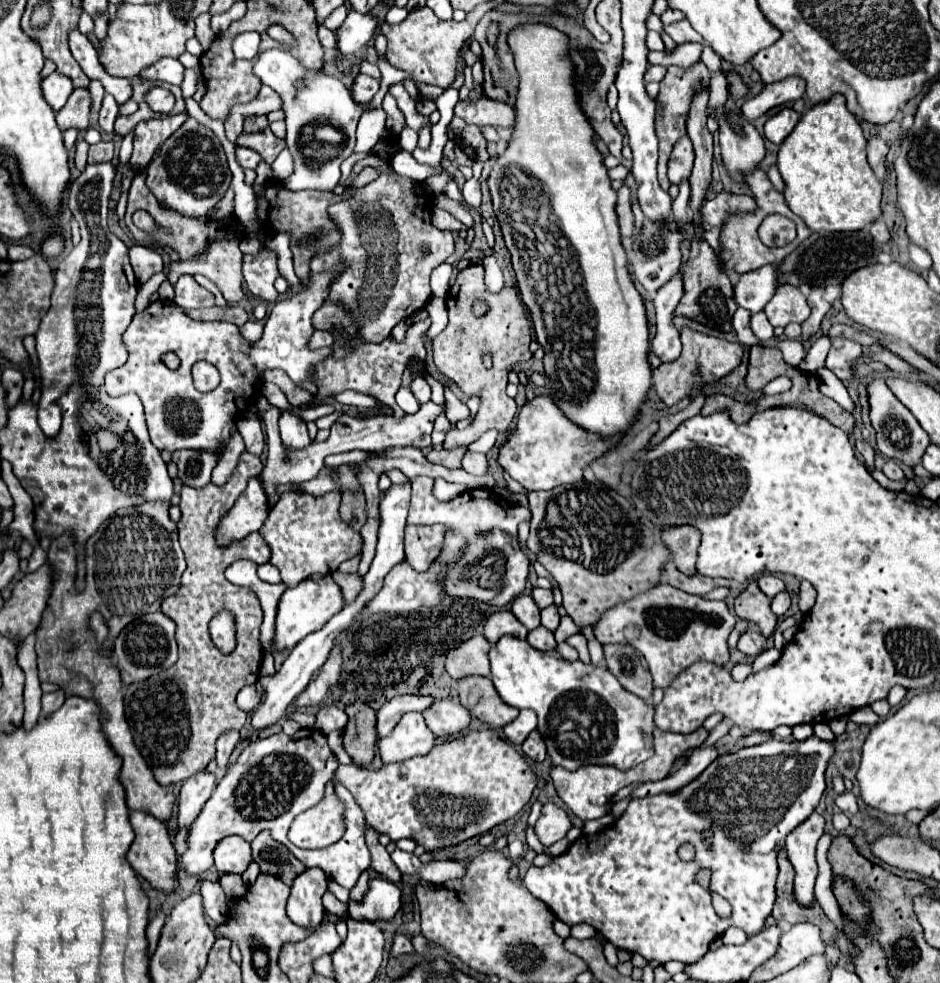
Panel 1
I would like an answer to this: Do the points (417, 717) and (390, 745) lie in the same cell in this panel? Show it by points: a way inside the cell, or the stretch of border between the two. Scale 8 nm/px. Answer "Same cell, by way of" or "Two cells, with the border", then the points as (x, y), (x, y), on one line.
Same cell, by way of (411, 721), (408, 738)

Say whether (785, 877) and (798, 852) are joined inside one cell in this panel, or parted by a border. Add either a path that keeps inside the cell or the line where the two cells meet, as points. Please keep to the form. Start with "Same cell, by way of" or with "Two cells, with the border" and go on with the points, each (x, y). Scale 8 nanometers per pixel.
Two cells, with the border (785, 849), (794, 868), (794, 897), (796, 901), (803, 906), (810, 906), (815, 898)

